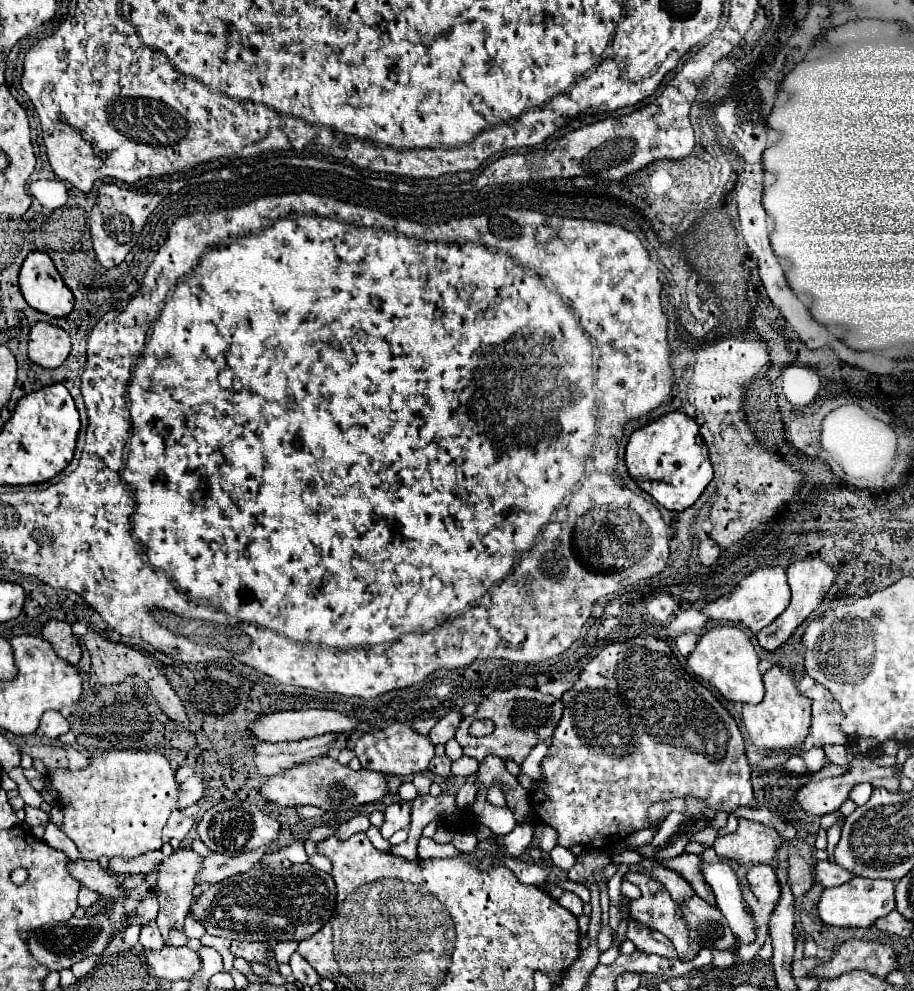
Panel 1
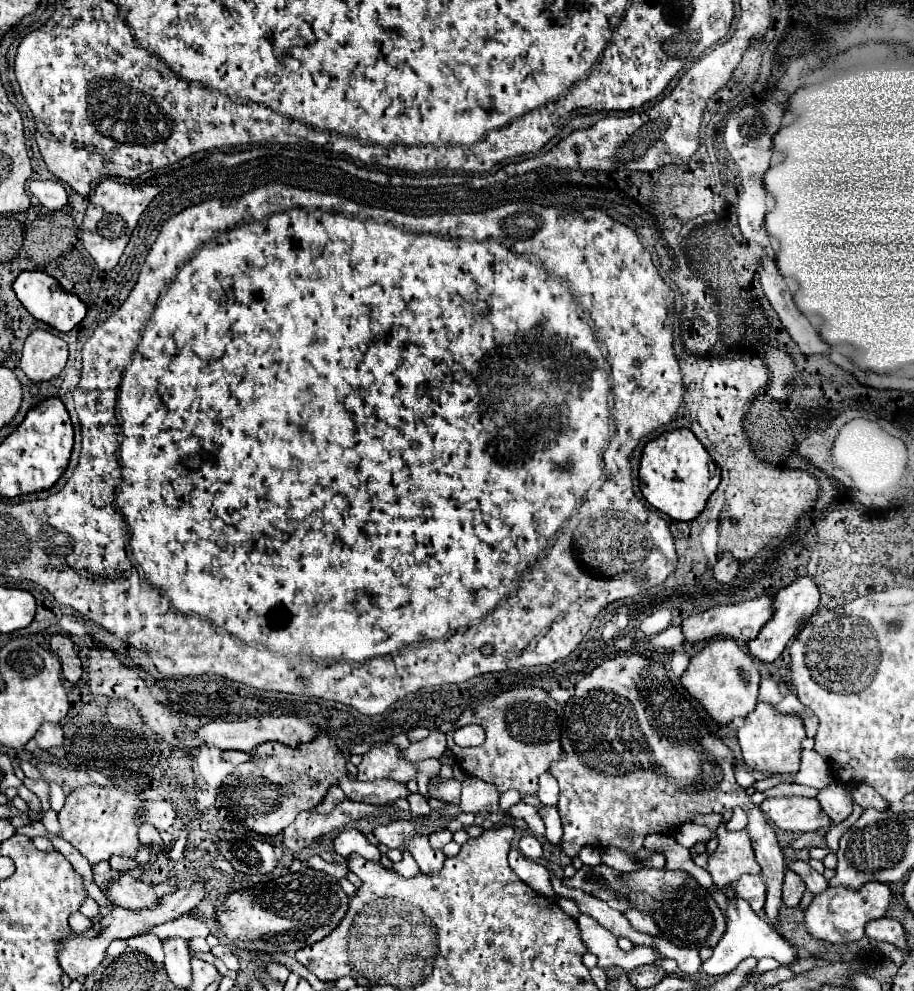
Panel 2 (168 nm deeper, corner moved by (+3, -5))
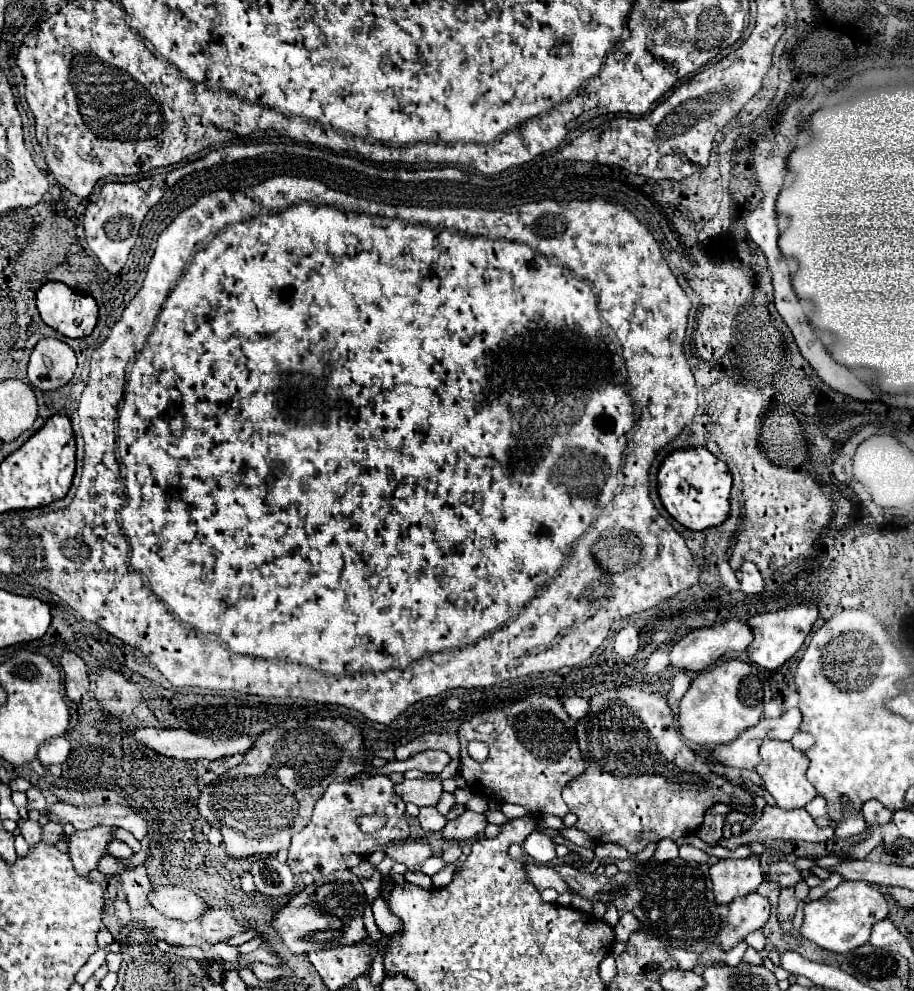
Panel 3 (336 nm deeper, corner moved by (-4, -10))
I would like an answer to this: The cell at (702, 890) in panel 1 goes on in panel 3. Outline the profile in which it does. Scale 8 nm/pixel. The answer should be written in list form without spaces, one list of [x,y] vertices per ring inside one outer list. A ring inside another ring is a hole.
[[[714,804],[708,812],[706,812],[706,816],[704,816],[704,822],[702,822],[702,826],[700,826],[700,830],[698,830],[698,836],[704,840],[704,842],[708,842],[708,844],[718,844],[718,840],[722,838],[722,826],[724,826],[724,820],[726,820],[726,816],[730,814],[730,812],[734,812],[734,808],[730,806],[730,804]]]

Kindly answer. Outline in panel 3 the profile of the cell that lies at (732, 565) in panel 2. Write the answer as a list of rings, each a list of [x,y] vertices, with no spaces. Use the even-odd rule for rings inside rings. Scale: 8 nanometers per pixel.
[[[744,562],[740,572],[738,572],[738,578],[740,578],[740,590],[742,592],[746,592],[746,594],[760,594],[760,592],[764,592],[764,580],[762,580],[762,574],[756,568],[756,564]]]

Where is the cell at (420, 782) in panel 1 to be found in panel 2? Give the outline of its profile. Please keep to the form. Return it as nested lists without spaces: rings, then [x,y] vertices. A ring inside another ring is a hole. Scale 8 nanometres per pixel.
[[[411,793],[411,795],[407,797],[407,801],[411,803],[411,811],[413,811],[415,815],[423,817],[423,815],[429,815],[429,813],[431,813],[431,807],[429,807],[427,799],[425,799],[421,793]]]

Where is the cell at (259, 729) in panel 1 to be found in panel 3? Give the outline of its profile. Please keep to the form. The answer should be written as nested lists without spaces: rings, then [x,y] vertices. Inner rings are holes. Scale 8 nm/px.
[[[136,728],[128,732],[138,744],[168,756],[168,758],[176,758],[176,760],[216,760],[216,758],[224,758],[224,756],[232,756],[232,754],[244,754],[252,748],[254,744],[254,736],[244,736],[244,738],[224,738],[224,740],[214,740],[214,738],[206,738],[200,734],[192,734],[188,730],[176,730],[176,728]]]

